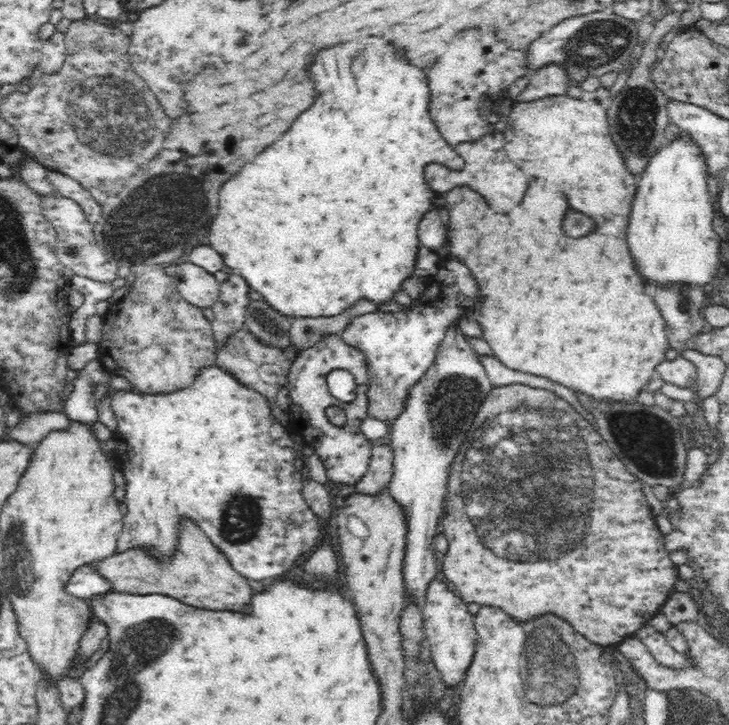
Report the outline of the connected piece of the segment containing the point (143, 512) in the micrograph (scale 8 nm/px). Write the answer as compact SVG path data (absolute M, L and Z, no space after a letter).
M214 365L202 368L190 386L176 389L171 393L142 395L132 391L116 391L111 396L111 408L117 420L117 428L114 432L115 449L120 458L126 456L126 460L128 460L128 462L119 464L126 482L125 499L123 500L126 503L126 514L123 515L124 526L118 537L116 553L146 546L162 558L170 556L174 546L176 546L176 532L178 532L178 520L180 518L192 518L202 528L202 532L206 532L206 536L230 558L232 566L240 574L244 574L246 578L252 578L252 580L280 576L282 572L290 570L292 564L296 560L300 560L301 556L309 556L312 550L316 548L323 536L324 522L322 519L319 522L319 517L315 515L314 510L311 510L303 498L302 484L305 472L299 464L302 453L292 440L291 430L280 425L276 417L272 415L270 401L262 396L262 393L242 385L232 374Z

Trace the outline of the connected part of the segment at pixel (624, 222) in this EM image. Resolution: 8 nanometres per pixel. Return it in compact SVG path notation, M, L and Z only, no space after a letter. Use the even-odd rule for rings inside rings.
M591 94L581 99L560 95L539 98L535 101L518 101L515 102L511 113L507 116L506 126L502 133L505 136L505 149L510 160L516 162L516 166L520 170L524 170L524 174L528 178L526 196L514 208L514 212L510 212L510 214L496 212L492 206L488 206L488 202L482 196L478 196L478 193L474 189L470 189L469 186L457 186L444 193L449 211L449 226L447 227L447 240L440 253L452 257L452 260L464 262L478 280L482 300L474 308L471 317L480 325L483 332L482 339L492 347L494 357L509 369L547 378L552 382L571 388L576 393L584 393L584 395L594 397L596 400L636 401L639 392L646 387L650 379L657 377L656 368L659 363L665 361L670 340L667 337L669 330L666 319L662 317L662 313L654 304L653 298L646 294L646 282L636 272L632 254L628 254L626 228L628 228L632 198L636 194L636 176L632 176L628 172L628 168L624 166L624 160L620 156L620 150L612 140L607 110ZM562 216L564 216L566 234L574 236L574 238L568 238L566 234L562 234Z

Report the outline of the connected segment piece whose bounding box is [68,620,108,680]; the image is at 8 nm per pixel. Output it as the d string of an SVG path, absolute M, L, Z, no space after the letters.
M92 620L84 632L80 640L80 648L78 648L78 654L76 654L76 662L72 666L72 672L68 674L68 678L80 678L81 674L88 669L86 664L88 659L94 652L100 650L100 644L102 640L108 636L108 625L102 621Z

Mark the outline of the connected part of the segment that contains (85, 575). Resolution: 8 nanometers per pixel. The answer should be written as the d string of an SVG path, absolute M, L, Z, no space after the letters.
M80 566L65 584L66 592L81 599L87 599L113 590L107 581L96 571L94 566Z

